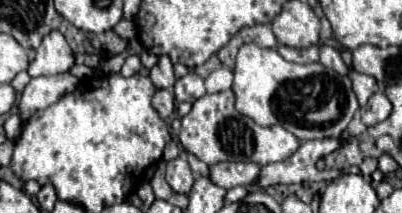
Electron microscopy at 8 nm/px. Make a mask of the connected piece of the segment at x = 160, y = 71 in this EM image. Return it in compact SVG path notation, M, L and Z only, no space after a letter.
M162 56L160 62L150 70L150 80L156 88L172 88L176 78L174 78L174 72L172 72L172 62Z

